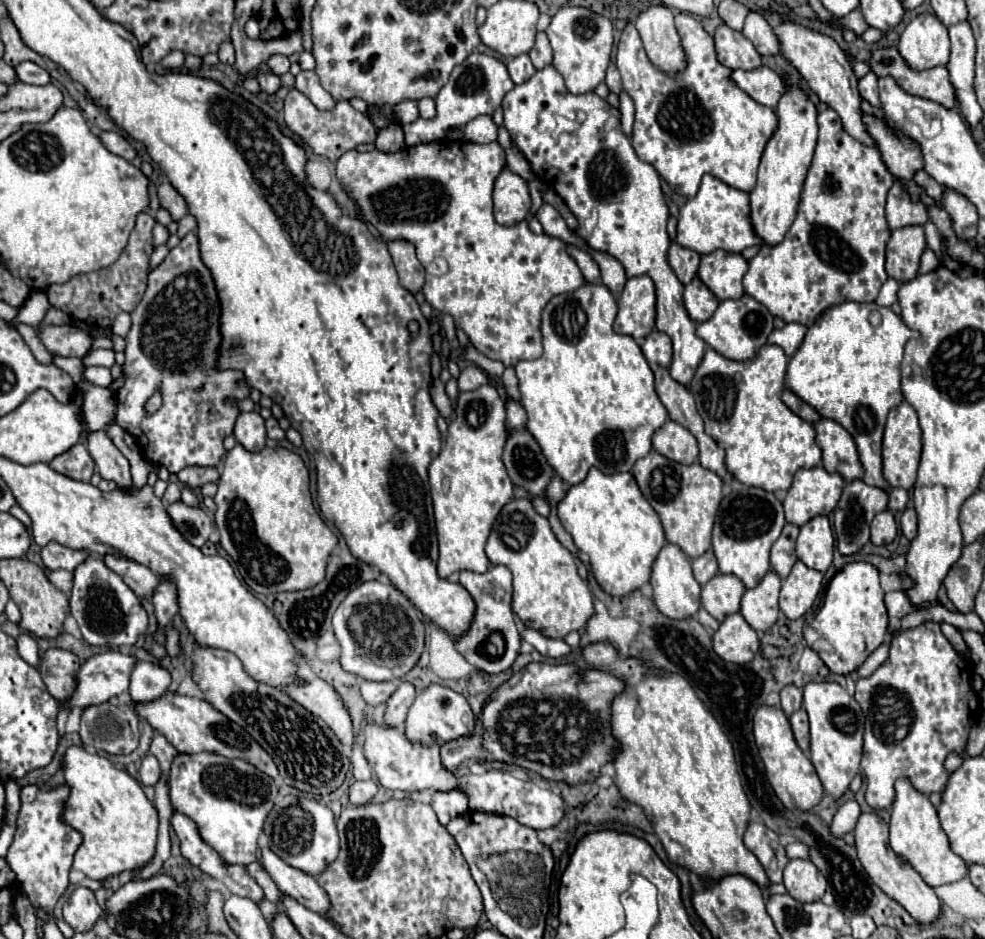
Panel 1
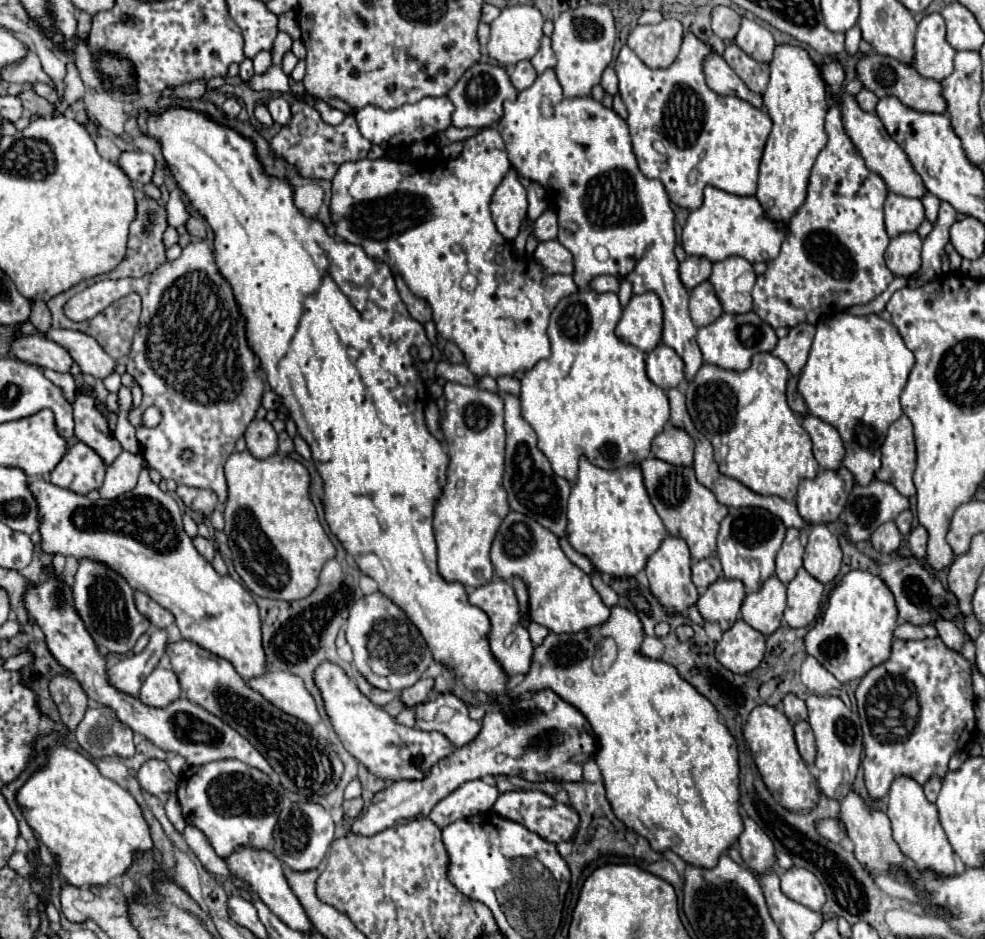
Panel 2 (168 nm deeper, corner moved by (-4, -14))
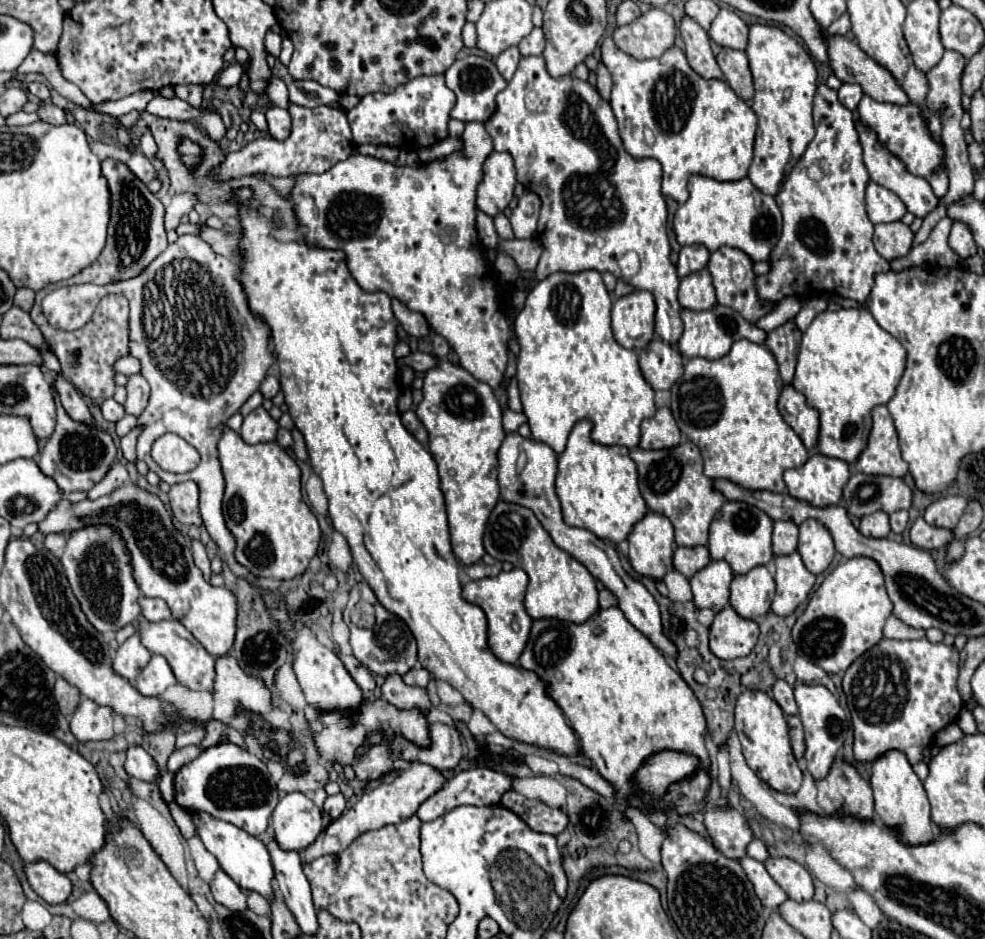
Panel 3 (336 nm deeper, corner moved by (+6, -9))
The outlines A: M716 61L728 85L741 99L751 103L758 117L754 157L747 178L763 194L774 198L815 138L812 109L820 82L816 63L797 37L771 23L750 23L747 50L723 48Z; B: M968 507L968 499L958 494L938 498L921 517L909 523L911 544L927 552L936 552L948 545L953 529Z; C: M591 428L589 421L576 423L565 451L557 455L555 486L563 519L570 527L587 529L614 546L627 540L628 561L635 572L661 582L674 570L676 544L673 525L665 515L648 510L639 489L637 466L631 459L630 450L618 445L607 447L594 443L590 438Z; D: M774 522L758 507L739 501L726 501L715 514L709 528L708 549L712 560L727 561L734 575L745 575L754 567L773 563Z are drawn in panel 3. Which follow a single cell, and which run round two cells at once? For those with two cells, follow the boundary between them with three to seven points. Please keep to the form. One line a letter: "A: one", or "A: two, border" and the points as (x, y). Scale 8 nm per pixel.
A: two, border (745, 50), (753, 82), (753, 95), (750, 102)
B: two, border (923, 516), (930, 524), (948, 528), (951, 531)
C: two, border (648, 510), (634, 525), (627, 539)
D: one

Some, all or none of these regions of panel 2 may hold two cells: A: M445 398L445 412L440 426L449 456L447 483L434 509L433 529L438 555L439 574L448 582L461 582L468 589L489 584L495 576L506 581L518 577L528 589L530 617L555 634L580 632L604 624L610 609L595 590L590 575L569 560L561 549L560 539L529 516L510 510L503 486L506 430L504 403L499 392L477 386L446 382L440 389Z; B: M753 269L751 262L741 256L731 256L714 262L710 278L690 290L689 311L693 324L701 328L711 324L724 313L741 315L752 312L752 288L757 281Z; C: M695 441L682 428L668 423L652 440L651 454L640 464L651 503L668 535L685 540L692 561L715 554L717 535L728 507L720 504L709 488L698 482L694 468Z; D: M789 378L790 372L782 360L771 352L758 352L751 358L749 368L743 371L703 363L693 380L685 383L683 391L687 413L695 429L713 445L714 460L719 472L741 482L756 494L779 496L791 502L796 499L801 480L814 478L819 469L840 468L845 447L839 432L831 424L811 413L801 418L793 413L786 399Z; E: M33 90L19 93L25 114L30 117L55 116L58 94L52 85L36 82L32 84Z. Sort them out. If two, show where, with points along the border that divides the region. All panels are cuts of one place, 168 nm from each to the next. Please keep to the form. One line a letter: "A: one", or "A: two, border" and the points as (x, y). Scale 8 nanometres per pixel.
A: two, border (510, 510), (500, 522), (491, 542), (489, 558), (495, 575)
B: two, border (709, 279), (716, 296), (724, 312)
C: two, border (651, 455), (675, 465), (688, 465), (691, 467)
D: two, border (801, 418), (802, 427), (811, 440), (812, 455), (820, 468)
E: two, border (33, 89), (38, 95), (55, 105)

